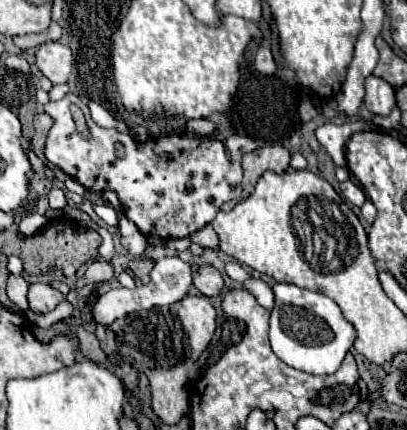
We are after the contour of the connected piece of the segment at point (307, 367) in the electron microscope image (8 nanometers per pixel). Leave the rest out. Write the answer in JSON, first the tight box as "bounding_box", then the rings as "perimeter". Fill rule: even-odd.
{"bounding_box":[269,282,355,374],"perimeter":[[[275,282],[271,290],[275,294],[275,314],[269,324],[273,352],[291,368],[307,374],[335,374],[355,342],[355,328],[345,320],[341,308],[329,296],[295,284]]]}

